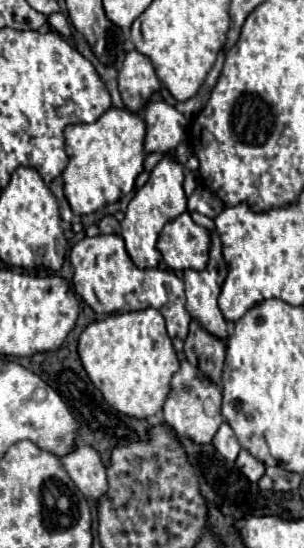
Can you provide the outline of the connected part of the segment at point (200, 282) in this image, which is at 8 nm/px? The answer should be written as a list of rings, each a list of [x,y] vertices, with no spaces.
[[[211,231],[211,249],[209,263],[205,271],[185,269],[185,293],[187,293],[187,311],[197,319],[209,333],[219,339],[227,337],[227,321],[221,315],[217,299],[221,295],[223,281],[227,277],[227,263],[223,261],[223,243],[217,231]]]

